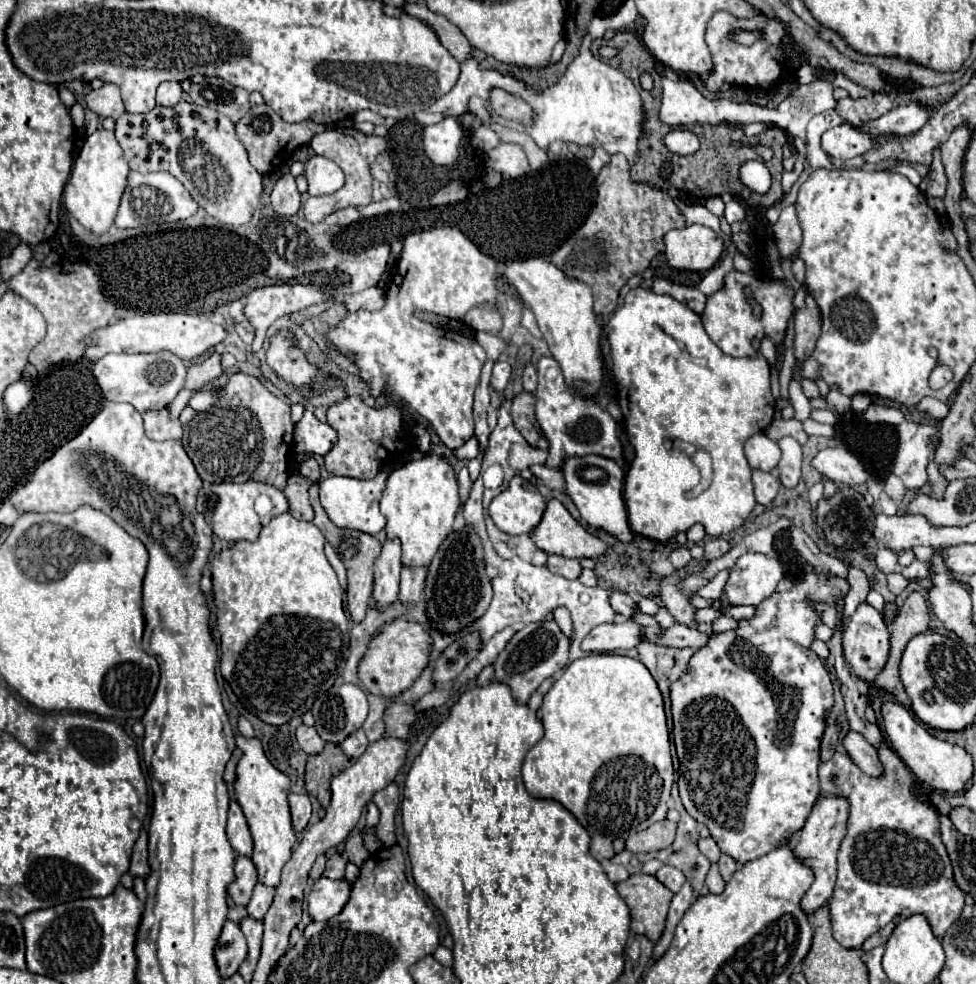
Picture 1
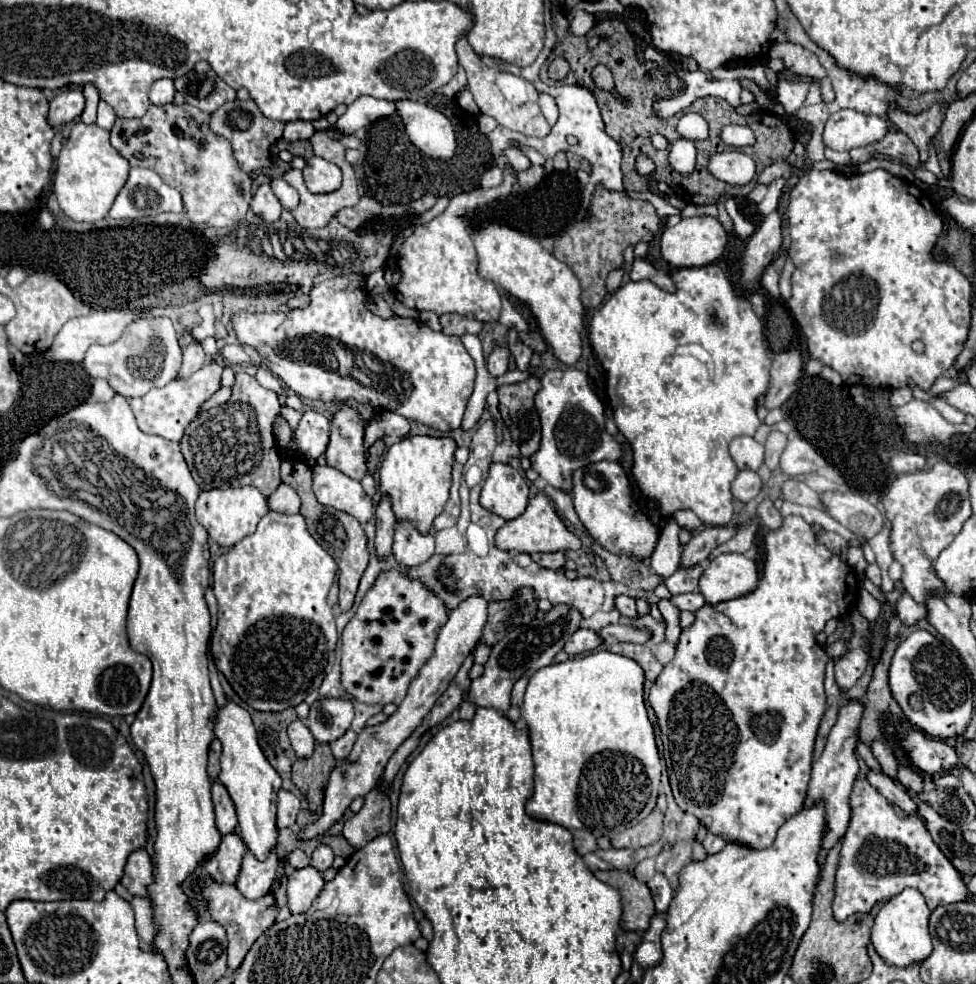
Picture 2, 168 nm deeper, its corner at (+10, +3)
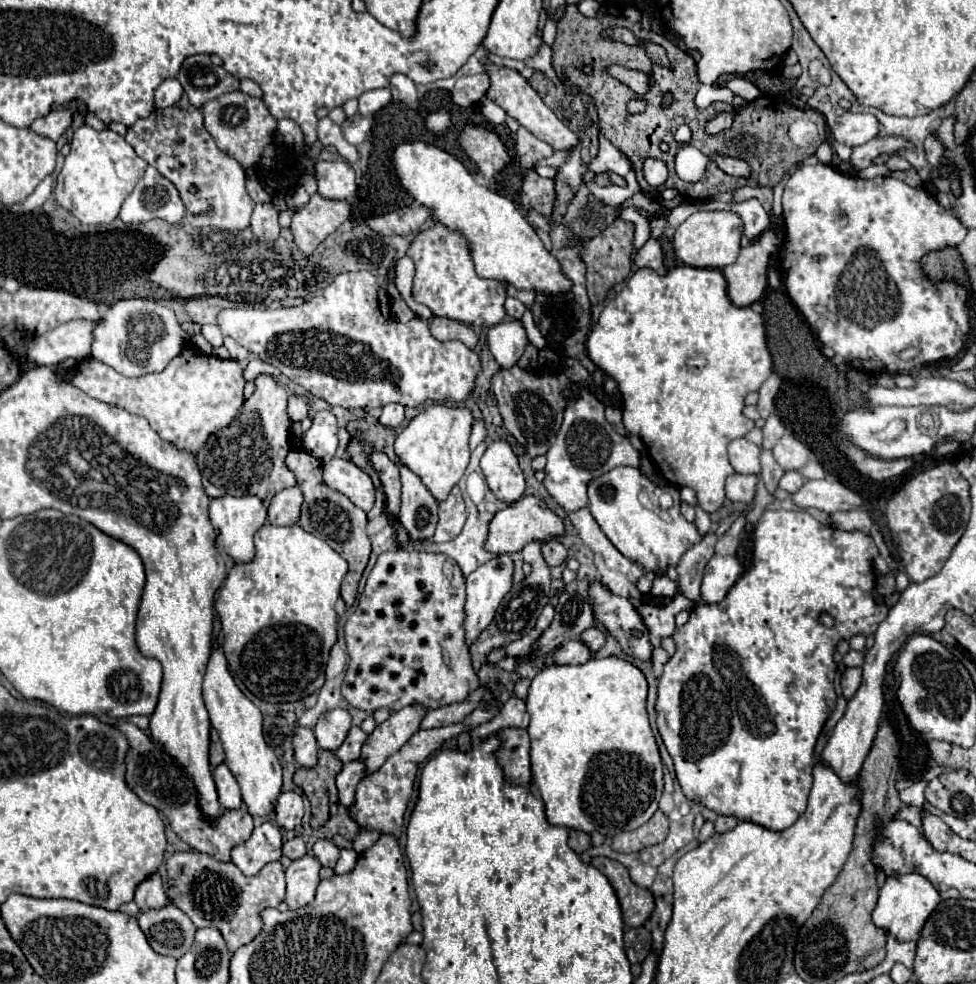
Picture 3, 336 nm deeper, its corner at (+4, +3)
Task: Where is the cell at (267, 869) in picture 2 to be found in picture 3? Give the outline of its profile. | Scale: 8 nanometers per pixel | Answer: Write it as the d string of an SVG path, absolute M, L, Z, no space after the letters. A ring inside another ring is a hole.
M257 822L251 838L241 846L233 848L231 862L247 874L255 876L267 862L281 860L283 856L283 838L281 828L273 822Z

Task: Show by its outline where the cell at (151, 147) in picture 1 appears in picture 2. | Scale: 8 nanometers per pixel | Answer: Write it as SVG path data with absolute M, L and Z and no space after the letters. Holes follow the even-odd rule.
M151 104L143 118L117 118L111 130L111 144L131 166L157 170L169 186L177 188L191 222L227 228L245 218L251 202L251 176L237 166L229 142L209 130L209 114L203 110L189 104Z

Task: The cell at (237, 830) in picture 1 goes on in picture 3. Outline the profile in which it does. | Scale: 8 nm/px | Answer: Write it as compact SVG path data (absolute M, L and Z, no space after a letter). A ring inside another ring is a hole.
M219 764L213 770L213 778L215 778L215 786L217 786L217 794L219 794L219 804L225 810L239 810L243 806L241 800L241 790L233 778L233 774L229 772L227 764Z

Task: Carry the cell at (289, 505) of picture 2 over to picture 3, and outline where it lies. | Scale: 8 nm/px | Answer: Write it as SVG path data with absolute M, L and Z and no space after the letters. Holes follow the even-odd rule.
M299 486L281 490L273 496L267 518L275 526L295 524L299 520L299 514L301 514L301 504L303 504L303 494L301 494Z

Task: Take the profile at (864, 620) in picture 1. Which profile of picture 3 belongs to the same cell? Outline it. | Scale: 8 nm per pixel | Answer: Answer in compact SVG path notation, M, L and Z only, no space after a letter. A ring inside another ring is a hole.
M847 668L847 670L843 672L841 688L843 688L843 696L845 696L847 700L857 692L857 688L859 688L859 684L861 684L861 674L863 674L861 668Z

